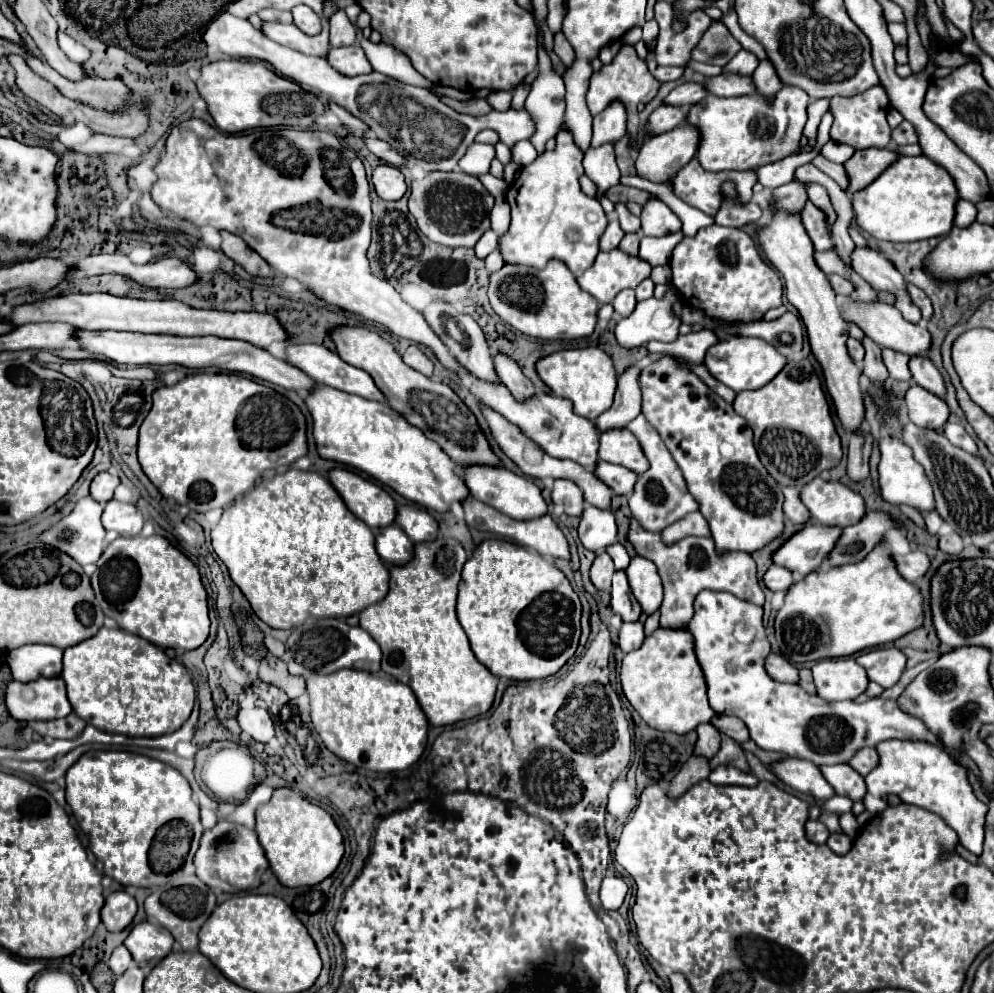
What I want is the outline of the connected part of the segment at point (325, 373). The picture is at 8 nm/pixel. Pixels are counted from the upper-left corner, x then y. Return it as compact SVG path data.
M289 344L285 348L287 352L287 362L295 364L299 370L307 372L307 376L311 376L317 384L327 384L331 388L339 388L343 392L351 392L351 394L359 394L367 400L377 400L377 402L387 402L387 398L383 396L383 392L375 386L373 378L365 372L359 370L351 364L345 364L335 352L327 350L325 346L317 346L317 344Z

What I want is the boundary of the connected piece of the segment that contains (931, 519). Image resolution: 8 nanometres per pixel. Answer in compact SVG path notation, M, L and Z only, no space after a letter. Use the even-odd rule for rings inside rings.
M931 510L931 512L921 512L921 516L923 516L925 524L927 524L927 530L929 530L931 534L937 534L939 528L941 528L941 524L943 524L941 516L939 516L935 510Z

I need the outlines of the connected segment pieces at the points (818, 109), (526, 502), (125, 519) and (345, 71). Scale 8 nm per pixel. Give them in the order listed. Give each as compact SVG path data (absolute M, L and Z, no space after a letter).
M819 98L819 100L811 100L809 104L809 120L807 120L807 126L803 130L803 134L811 140L817 136L817 128L819 128L819 122L823 118L823 114L829 110L829 98Z
M467 464L467 468L461 468L461 476L463 482L469 490L471 496L475 496L477 500L491 504L493 508L497 508L499 512L517 518L517 520L525 520L531 516L543 516L543 512L547 512L547 504L541 496L541 490L527 480L525 476L517 476L511 470L507 470L505 466L483 466L483 464Z
M109 500L103 510L103 526L105 530L115 530L121 536L135 536L143 528L143 516L133 504L125 504L119 500Z
M359 44L353 46L341 46L341 48L329 48L325 60L331 68L335 68L343 76L357 76L357 74L369 74L373 68Z

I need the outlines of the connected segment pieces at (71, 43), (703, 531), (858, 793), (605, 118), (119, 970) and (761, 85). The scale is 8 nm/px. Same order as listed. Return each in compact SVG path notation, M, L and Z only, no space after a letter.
M60 31L58 32L58 44L68 58L78 64L82 64L90 56L90 52L86 47L80 45L72 37Z
M691 512L689 516L673 522L663 530L663 542L673 544L687 536L709 536L707 520L699 512Z
M833 764L833 766L821 766L819 768L825 780L833 786L835 794L847 796L853 800L852 813L857 816L861 814L863 796L865 796L865 780L861 774L857 774L849 764Z
M611 104L607 106L599 116L593 118L593 138L591 146L603 146L603 144L615 144L625 136L627 126L627 114L623 112L623 104Z
M117 946L109 958L109 968L121 976L129 966L133 964L133 958L131 958L131 952L125 948L125 946Z
M769 58L759 62L757 70L753 72L753 82L757 86L757 92L763 92L763 96L771 96L771 92L779 92L779 88L783 88L783 82L779 80Z

